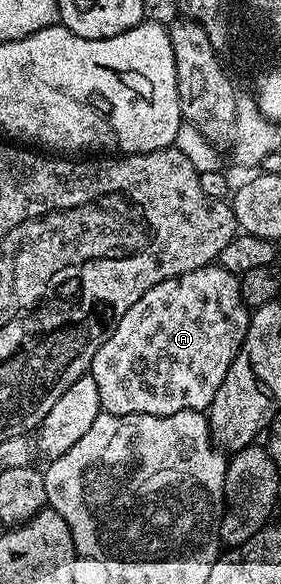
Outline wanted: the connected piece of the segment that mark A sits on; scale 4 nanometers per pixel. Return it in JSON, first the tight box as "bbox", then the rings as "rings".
{"bbox":[88,263,250,416],"rings":[[[217,263],[188,270],[188,274],[152,286],[152,290],[144,293],[140,302],[118,320],[116,330],[112,330],[100,350],[96,350],[90,363],[88,374],[96,382],[102,412],[117,416],[167,416],[180,410],[205,413],[212,398],[216,398],[216,390],[220,390],[220,382],[224,382],[224,374],[228,374],[228,366],[232,366],[236,354],[240,354],[240,346],[244,346],[250,313],[240,294],[239,277]]]}

